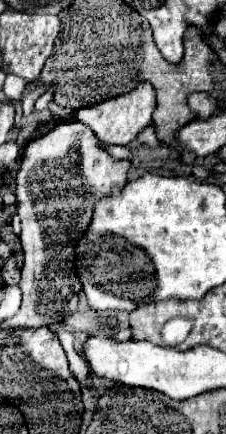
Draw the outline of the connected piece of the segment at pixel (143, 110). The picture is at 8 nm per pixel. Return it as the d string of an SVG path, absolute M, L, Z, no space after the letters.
M144 82L144 84L138 84L136 90L132 90L130 94L122 94L118 98L104 100L102 104L80 108L78 112L74 112L74 118L84 122L84 124L88 124L102 144L120 144L120 146L126 146L126 144L136 140L140 130L144 130L144 128L148 128L152 124L154 108L156 108L154 88L148 82Z

